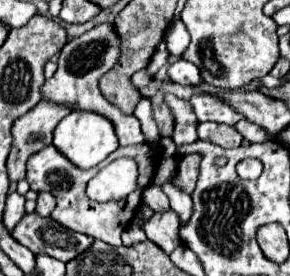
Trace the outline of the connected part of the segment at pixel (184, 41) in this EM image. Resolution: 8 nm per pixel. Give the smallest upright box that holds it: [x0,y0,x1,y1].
[167,19,190,57]

